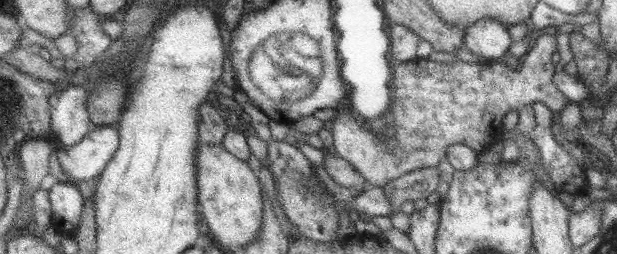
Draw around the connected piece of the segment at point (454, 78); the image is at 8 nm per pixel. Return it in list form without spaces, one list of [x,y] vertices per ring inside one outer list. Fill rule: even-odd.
[[[557,26],[556,31],[552,35],[541,32],[539,34],[535,34],[533,37],[533,41],[530,43],[530,47],[528,51],[524,55],[523,67],[520,69],[506,67],[506,65],[502,65],[502,63],[492,63],[492,65],[486,64],[485,61],[481,63],[464,63],[464,61],[457,60],[454,63],[435,63],[427,60],[426,58],[417,58],[415,60],[411,60],[403,63],[393,63],[391,69],[396,72],[396,78],[392,81],[392,90],[394,91],[394,107],[391,108],[389,113],[389,125],[388,130],[384,132],[384,136],[376,136],[376,134],[370,132],[370,129],[366,128],[363,121],[354,113],[351,109],[349,109],[349,105],[346,104],[342,106],[339,110],[336,111],[336,115],[334,117],[333,122],[333,150],[336,153],[340,154],[342,157],[345,157],[354,167],[362,174],[362,177],[366,179],[369,187],[378,187],[383,188],[385,183],[388,183],[391,179],[396,179],[396,177],[400,177],[400,175],[404,175],[413,169],[420,169],[423,167],[434,167],[442,156],[445,157],[445,149],[448,145],[452,145],[453,143],[461,143],[462,145],[466,145],[473,149],[476,153],[480,153],[482,151],[488,150],[490,145],[501,142],[501,134],[503,130],[502,126],[502,118],[508,113],[508,111],[519,110],[524,106],[531,105],[534,101],[542,103],[546,108],[550,109],[552,112],[559,112],[562,108],[566,107],[566,105],[570,105],[572,103],[566,97],[564,97],[558,89],[552,84],[552,75],[554,74],[555,67],[552,65],[551,55],[556,51],[556,34],[557,34]]]

